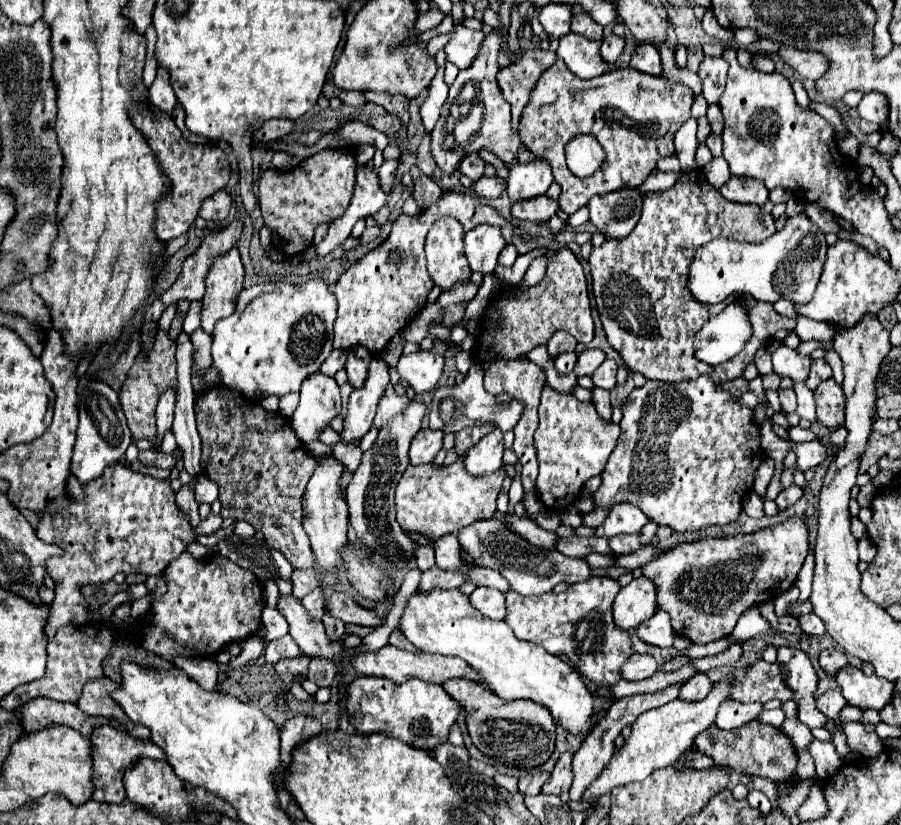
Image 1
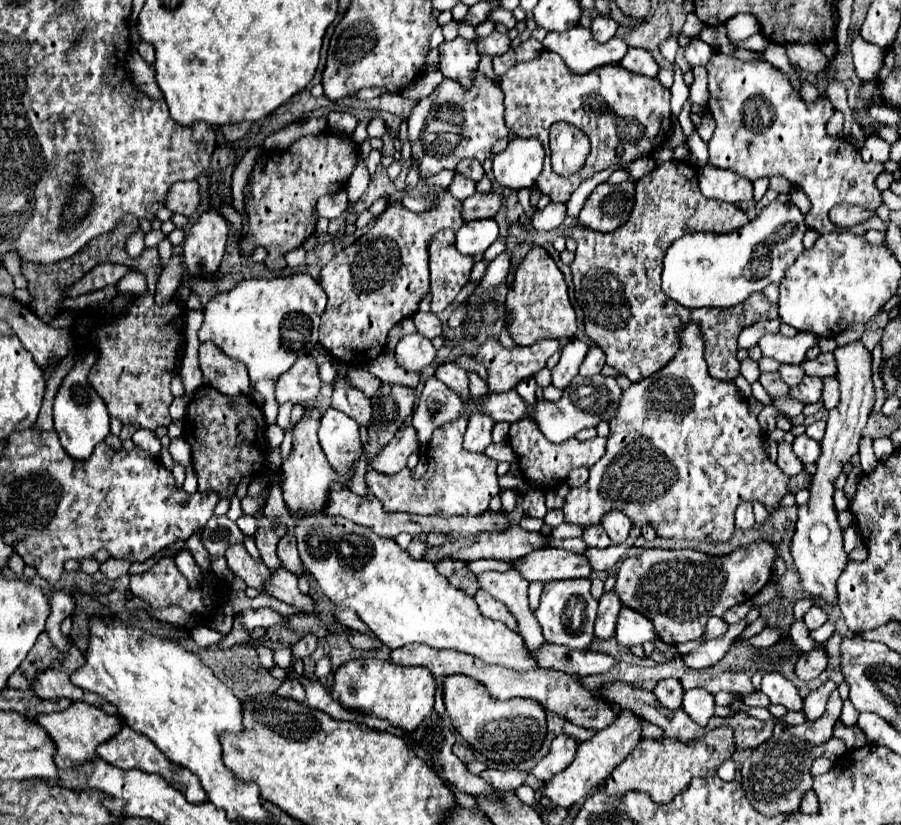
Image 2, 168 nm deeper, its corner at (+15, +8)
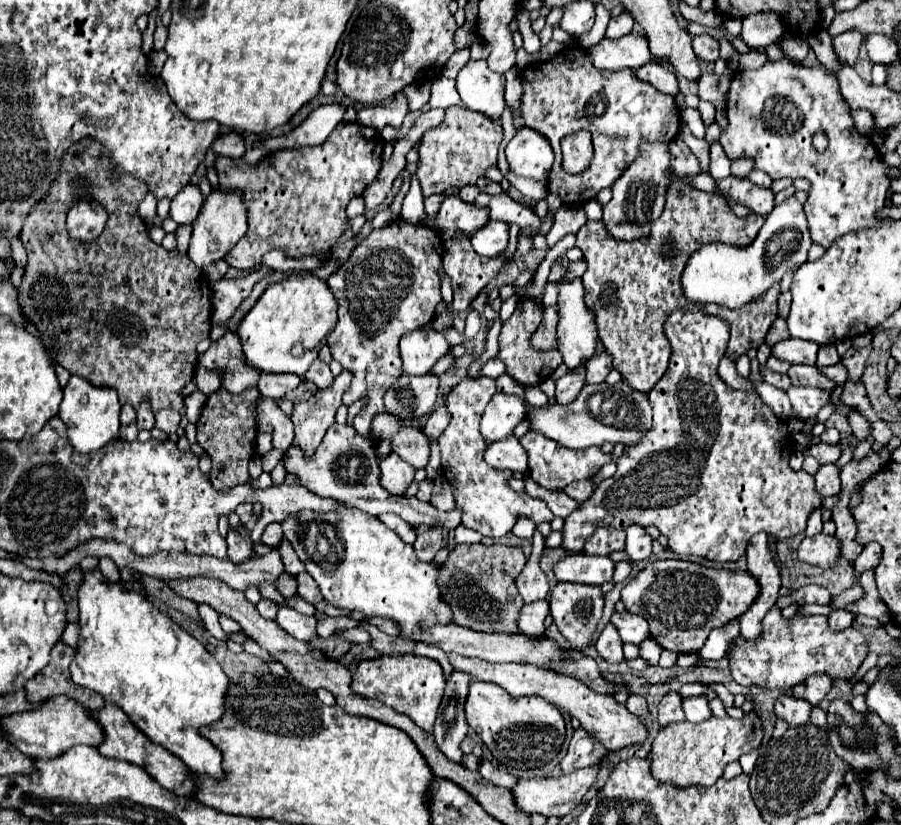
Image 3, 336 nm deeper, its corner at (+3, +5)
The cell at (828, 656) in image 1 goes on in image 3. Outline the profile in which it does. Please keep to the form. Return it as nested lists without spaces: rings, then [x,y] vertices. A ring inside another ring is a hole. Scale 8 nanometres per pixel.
[[[818,673],[818,675],[812,675],[806,681],[798,683],[792,689],[792,695],[798,697],[798,699],[806,699],[812,705],[818,705],[826,697],[830,687],[832,687],[832,677],[824,675],[824,673]]]

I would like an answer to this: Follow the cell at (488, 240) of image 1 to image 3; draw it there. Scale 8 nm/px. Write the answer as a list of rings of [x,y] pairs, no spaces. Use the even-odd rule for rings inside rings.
[[[490,221],[472,235],[472,247],[478,255],[496,257],[508,245],[508,223]]]

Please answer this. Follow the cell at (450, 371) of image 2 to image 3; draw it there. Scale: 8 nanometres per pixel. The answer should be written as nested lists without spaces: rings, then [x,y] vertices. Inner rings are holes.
[[[462,377],[462,381],[450,391],[446,405],[452,415],[448,427],[440,435],[440,453],[442,453],[442,473],[452,487],[456,509],[462,511],[462,525],[482,533],[490,539],[504,537],[516,523],[518,515],[530,517],[536,525],[552,521],[554,515],[542,499],[534,499],[526,493],[514,493],[508,485],[508,471],[492,469],[484,461],[486,443],[480,435],[480,420],[490,397],[496,393],[492,377]]]

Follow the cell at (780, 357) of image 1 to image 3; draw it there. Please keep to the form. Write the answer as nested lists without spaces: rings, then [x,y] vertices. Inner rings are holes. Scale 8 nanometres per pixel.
[[[786,339],[772,347],[772,355],[790,365],[816,365],[818,345],[802,339]]]

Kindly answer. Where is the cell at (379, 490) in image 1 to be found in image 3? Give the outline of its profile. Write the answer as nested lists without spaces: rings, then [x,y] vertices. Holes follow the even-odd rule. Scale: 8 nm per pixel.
[[[428,373],[422,377],[402,375],[384,395],[386,411],[400,419],[418,419],[428,415],[438,397],[438,377]]]

